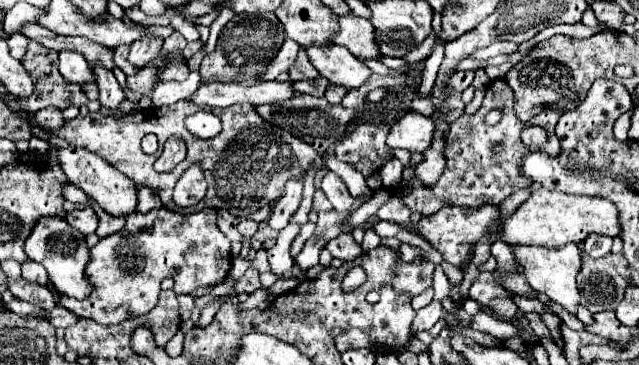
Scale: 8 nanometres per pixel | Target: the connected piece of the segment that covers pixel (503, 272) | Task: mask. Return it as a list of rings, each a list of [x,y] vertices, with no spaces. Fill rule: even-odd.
[[[497,240],[497,242],[491,246],[491,254],[493,254],[495,260],[497,260],[495,280],[497,280],[507,292],[513,292],[513,294],[519,294],[519,296],[537,298],[537,292],[533,292],[533,290],[529,288],[529,284],[525,284],[523,276],[519,274],[517,266],[515,266],[515,258],[513,258],[513,254],[509,252],[507,243]]]

